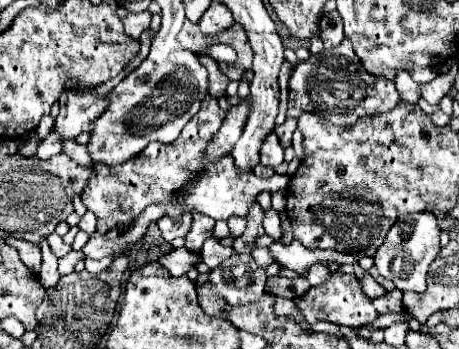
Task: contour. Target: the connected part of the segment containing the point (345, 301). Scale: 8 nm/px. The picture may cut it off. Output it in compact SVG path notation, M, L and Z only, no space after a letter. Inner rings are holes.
M332 274L326 280L326 284L320 286L320 289L324 291L324 294L314 294L315 298L311 297L313 294L306 294L304 297L296 300L300 312L304 314L304 318L310 324L326 320L326 322L344 324L344 326L350 326L350 328L360 328L360 326L372 324L378 318L378 312L372 306L372 300L362 292L358 280L354 278L354 274Z

